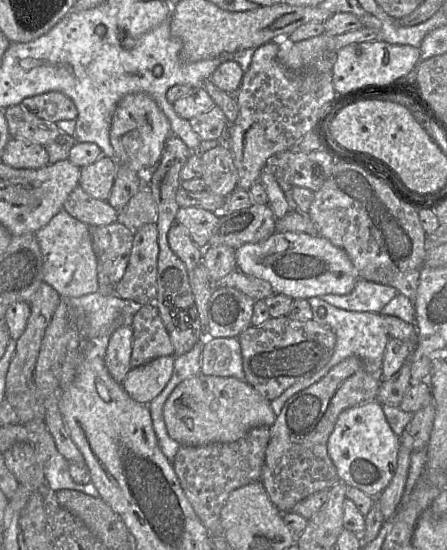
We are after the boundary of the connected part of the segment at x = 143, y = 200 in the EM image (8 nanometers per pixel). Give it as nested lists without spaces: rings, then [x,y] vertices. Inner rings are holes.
[[[150,186],[142,187],[118,216],[118,221],[128,226],[133,233],[145,224],[157,223],[157,220],[157,204]]]

